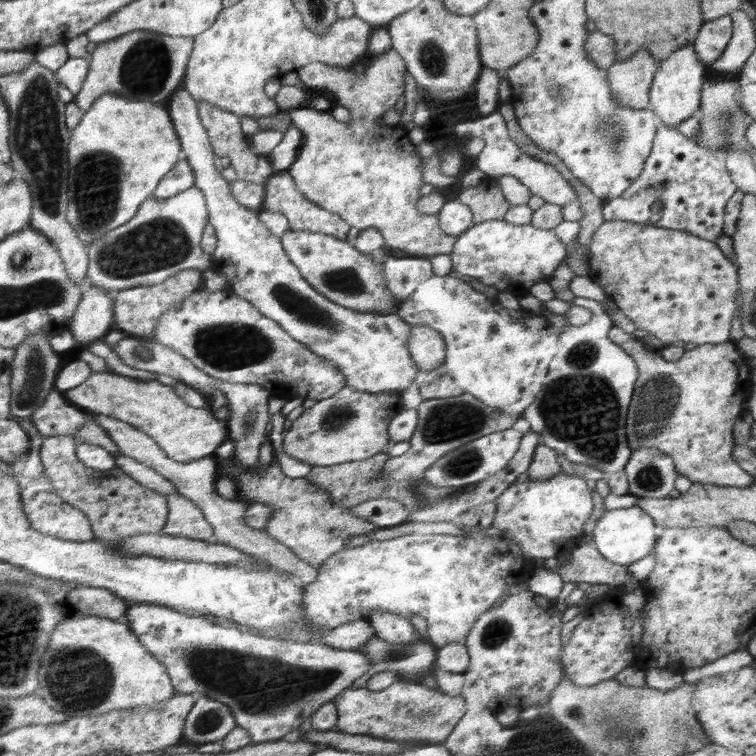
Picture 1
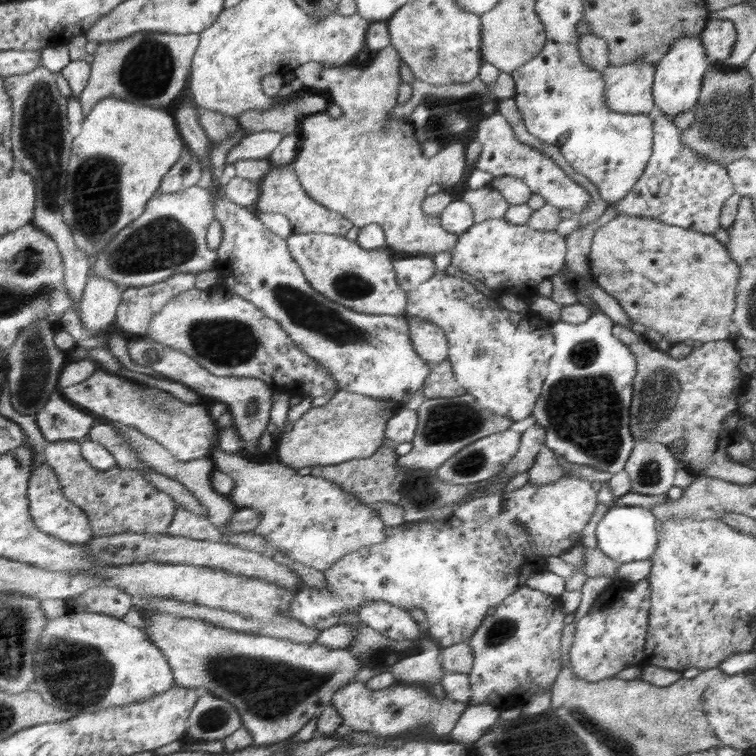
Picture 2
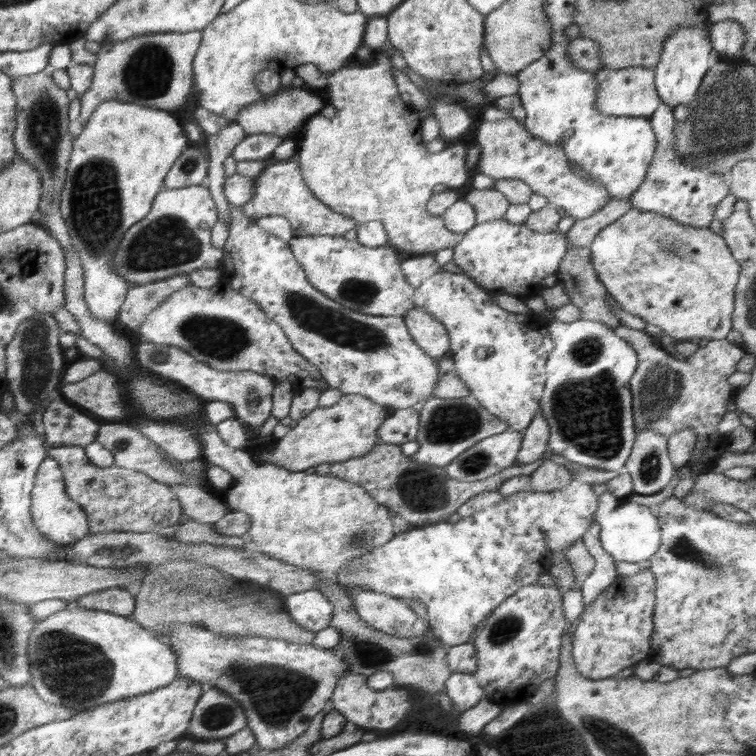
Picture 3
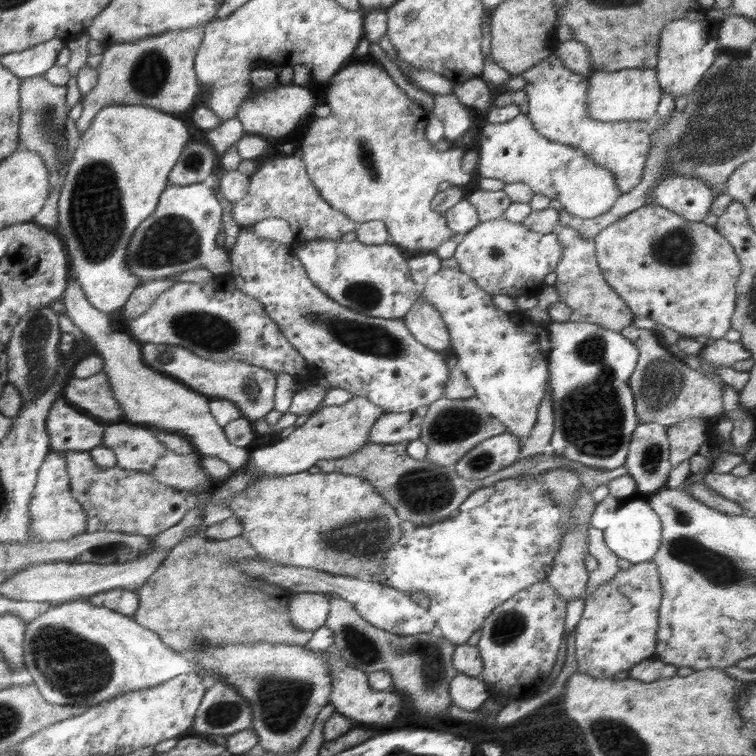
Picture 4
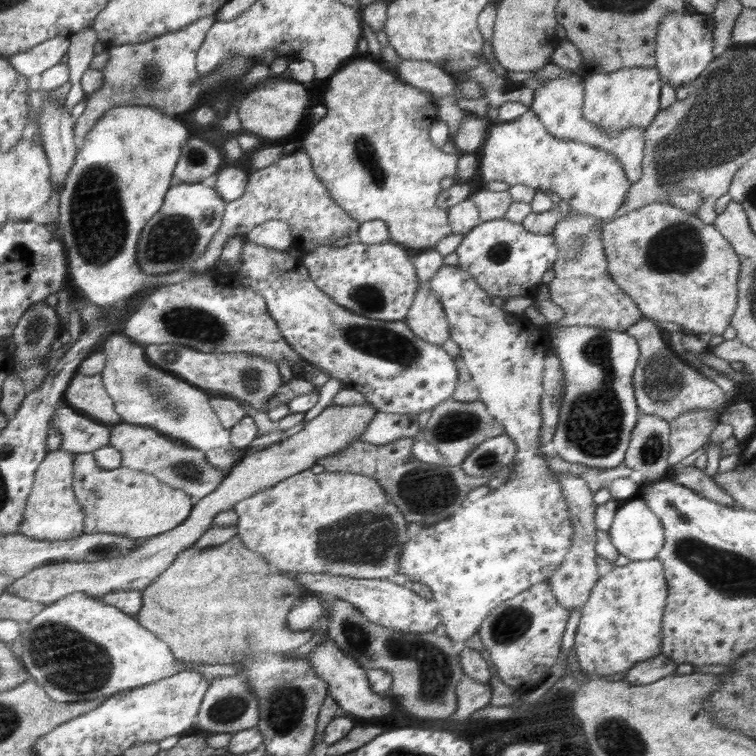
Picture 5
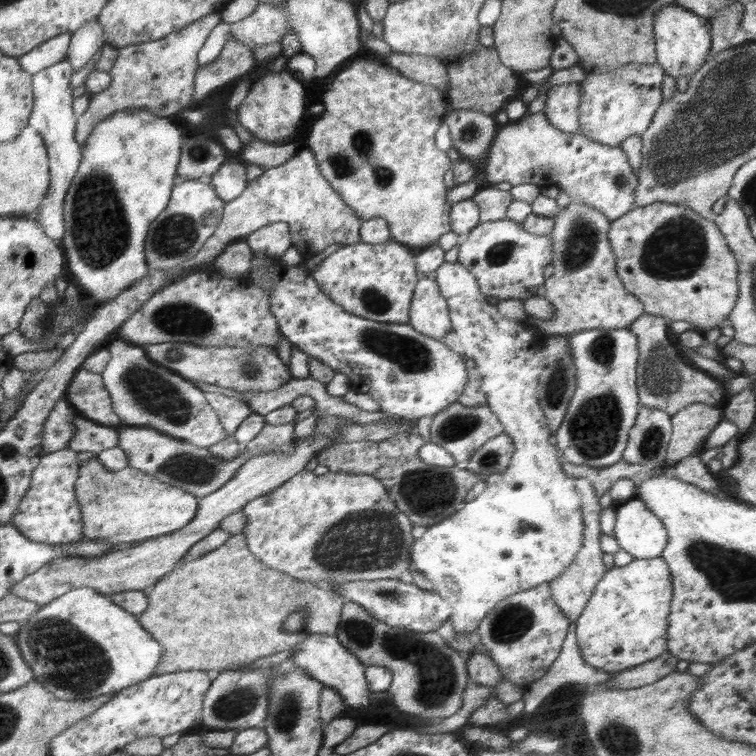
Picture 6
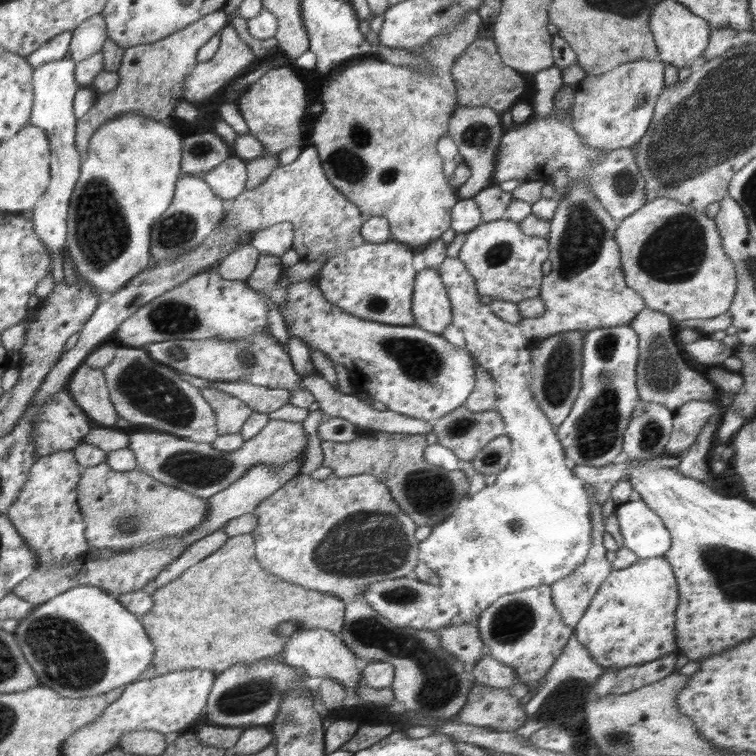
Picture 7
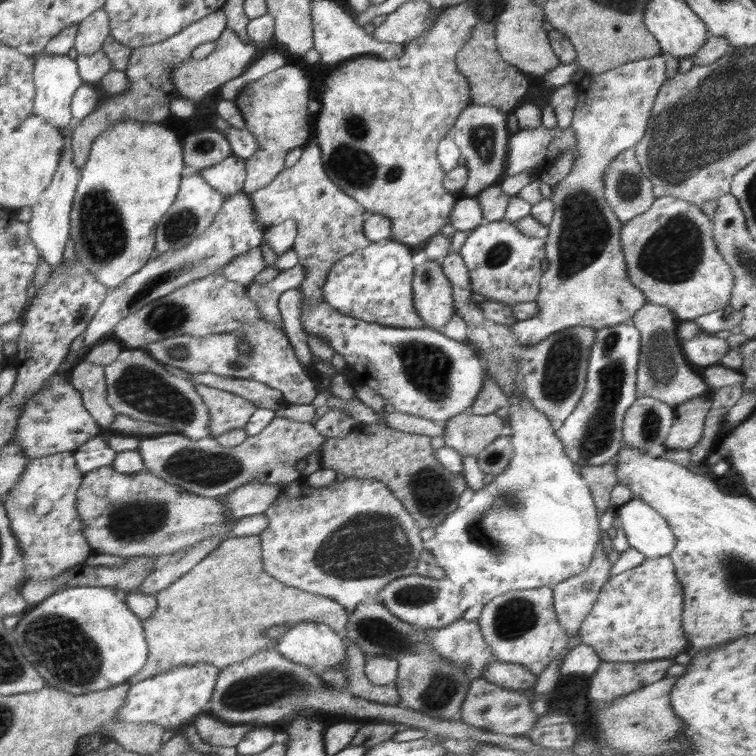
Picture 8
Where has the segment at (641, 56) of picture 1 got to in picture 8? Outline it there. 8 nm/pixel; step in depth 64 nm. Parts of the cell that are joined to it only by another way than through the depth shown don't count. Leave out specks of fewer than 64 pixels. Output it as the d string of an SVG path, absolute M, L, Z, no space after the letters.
M662 55L639 59L600 74L586 74L576 84L578 99L571 129L577 138L577 158L574 158L574 164L566 178L552 187L549 199L554 203L554 216L548 224L549 233L545 238L545 256L549 265L541 276L540 292L535 300L539 311L536 316L511 325L521 345L528 347L538 344L569 326L591 326L596 329L616 326L632 319L637 310L647 303L644 293L630 282L620 242L623 223L616 218L604 199L603 174L617 154L637 145L646 134L655 98L667 79L665 63L666 57Z

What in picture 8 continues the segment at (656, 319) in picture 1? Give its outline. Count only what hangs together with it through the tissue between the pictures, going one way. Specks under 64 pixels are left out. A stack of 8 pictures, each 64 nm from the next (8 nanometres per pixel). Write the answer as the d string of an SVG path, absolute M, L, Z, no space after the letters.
M670 196L655 198L648 210L623 223L620 236L630 282L644 293L647 302L669 308L679 322L694 320L730 305L734 284L732 269L717 249L711 217L696 205Z

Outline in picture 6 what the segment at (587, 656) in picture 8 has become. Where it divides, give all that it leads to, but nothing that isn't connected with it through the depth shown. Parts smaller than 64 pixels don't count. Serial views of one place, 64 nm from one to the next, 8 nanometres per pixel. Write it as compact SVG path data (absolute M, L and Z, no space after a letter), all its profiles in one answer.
M577 621L569 623L561 651L546 675L523 691L524 710L534 712L552 692L569 683L594 686L614 679L614 673L594 669L583 662L577 643Z

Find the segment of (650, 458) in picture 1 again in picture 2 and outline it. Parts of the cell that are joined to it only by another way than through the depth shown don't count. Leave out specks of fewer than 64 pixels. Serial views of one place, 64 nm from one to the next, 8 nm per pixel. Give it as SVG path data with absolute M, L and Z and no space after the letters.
M638 441L626 462L625 471L631 490L646 496L667 494L680 465L670 454L667 445L652 441Z

